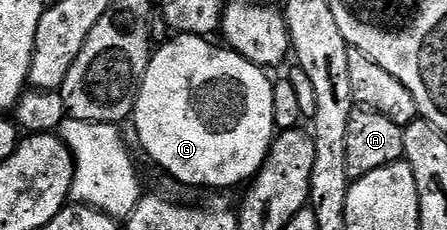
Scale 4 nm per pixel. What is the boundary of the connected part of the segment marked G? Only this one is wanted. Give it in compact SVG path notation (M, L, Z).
M177 34L172 38L176 39L153 50L136 98L136 135L145 153L164 170L165 176L192 189L247 184L259 173L278 131L274 121L274 83L268 80L269 72L246 61L237 51L224 45L215 47L199 35Z

